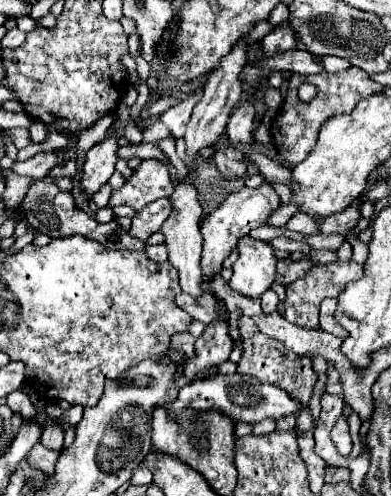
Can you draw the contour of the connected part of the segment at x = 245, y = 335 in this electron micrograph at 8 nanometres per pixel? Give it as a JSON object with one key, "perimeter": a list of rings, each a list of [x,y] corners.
{"perimeter":[[[238,317],[238,329],[240,329],[240,337],[242,337],[242,357],[236,363],[236,371],[244,373],[244,375],[254,375],[258,377],[262,383],[272,383],[278,385],[280,389],[288,391],[290,397],[298,399],[302,405],[308,405],[308,399],[312,395],[312,387],[316,383],[316,373],[312,369],[312,361],[308,357],[300,357],[294,351],[288,351],[284,347],[284,343],[270,339],[268,335],[260,333],[256,323],[248,317]]]}

